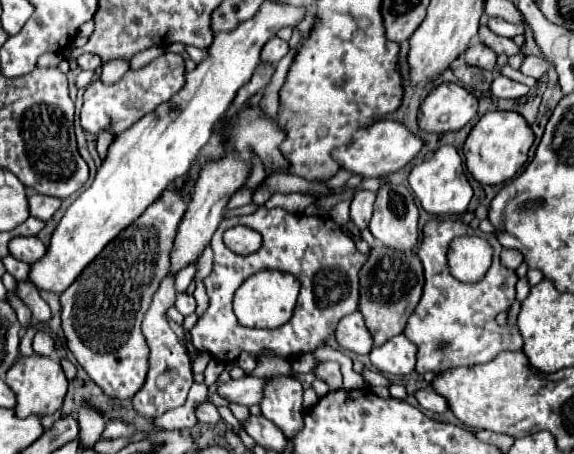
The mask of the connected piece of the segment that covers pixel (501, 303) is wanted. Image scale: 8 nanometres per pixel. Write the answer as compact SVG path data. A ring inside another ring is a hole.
M433 218L423 226L423 238L417 248L417 256L425 270L425 286L423 298L411 314L403 334L417 346L417 366L419 374L429 370L445 370L457 366L475 366L491 362L497 354L505 350L521 350L523 338L517 326L499 326L495 316L511 306L515 300L515 270L503 268L499 262L501 244L493 234L483 234L479 230L469 228L459 218ZM455 236L481 236L493 248L493 264L485 278L475 284L463 284L449 274L447 268L447 248ZM441 342L449 342L447 348L441 348Z

